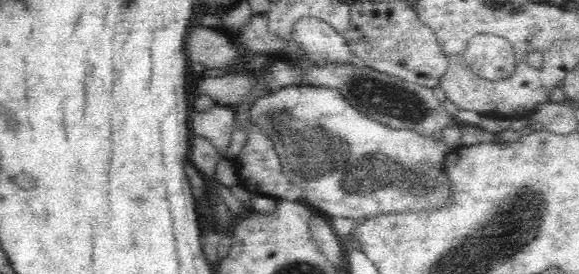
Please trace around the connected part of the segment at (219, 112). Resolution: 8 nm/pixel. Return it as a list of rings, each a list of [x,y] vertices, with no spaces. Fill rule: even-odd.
[[[213,105],[207,111],[191,111],[189,125],[193,135],[205,137],[215,151],[223,157],[231,145],[235,129],[235,107]]]

